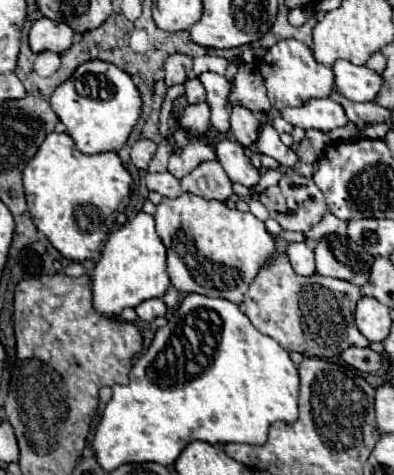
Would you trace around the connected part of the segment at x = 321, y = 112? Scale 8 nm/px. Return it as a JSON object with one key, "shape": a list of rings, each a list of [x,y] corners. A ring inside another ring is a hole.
{"shape":[[[331,98],[313,100],[309,104],[301,106],[301,108],[283,108],[281,116],[293,126],[301,126],[305,130],[317,128],[317,130],[323,130],[323,132],[345,126],[349,122],[343,106],[337,104]]]}

